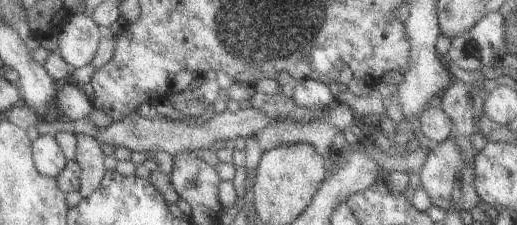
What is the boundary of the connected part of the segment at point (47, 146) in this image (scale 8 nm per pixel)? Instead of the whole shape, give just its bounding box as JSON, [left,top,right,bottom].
[29,134,67,179]

